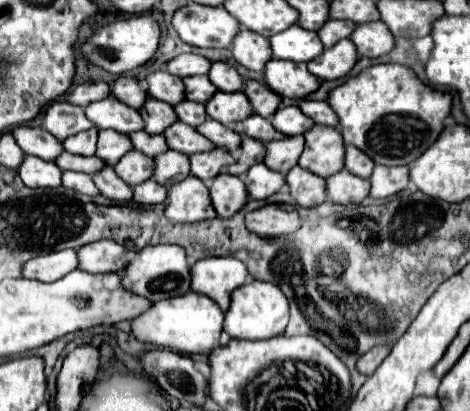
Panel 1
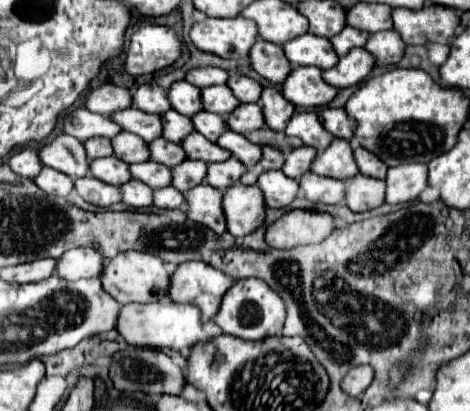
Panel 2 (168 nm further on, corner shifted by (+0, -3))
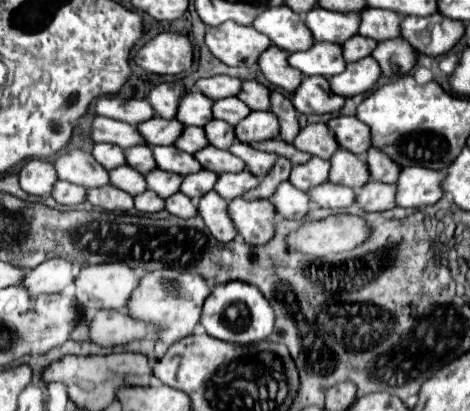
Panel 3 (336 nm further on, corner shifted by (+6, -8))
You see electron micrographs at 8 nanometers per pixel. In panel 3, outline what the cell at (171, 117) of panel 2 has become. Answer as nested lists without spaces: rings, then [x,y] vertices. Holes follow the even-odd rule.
[[[184,126],[182,134],[176,138],[174,142],[176,148],[188,152],[188,154],[196,154],[200,148],[208,146],[208,140],[204,140],[204,130],[198,126]]]

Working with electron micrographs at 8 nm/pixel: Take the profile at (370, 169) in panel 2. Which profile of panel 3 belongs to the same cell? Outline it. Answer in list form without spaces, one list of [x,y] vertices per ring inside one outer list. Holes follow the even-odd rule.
[[[368,148],[366,164],[370,178],[384,184],[394,184],[396,176],[400,174],[400,166],[392,164],[392,160],[388,160],[388,156],[384,156],[382,152],[376,152],[376,148]]]

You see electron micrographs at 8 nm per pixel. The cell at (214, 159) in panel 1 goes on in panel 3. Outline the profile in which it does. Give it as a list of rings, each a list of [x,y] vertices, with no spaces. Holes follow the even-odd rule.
[[[248,170],[242,172],[224,172],[218,176],[214,190],[224,198],[224,200],[234,200],[236,196],[242,196],[248,188],[254,188],[258,184],[258,178],[252,176]]]

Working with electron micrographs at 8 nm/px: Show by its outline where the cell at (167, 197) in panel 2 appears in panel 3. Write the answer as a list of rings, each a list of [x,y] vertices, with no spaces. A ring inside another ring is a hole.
[[[176,192],[170,198],[166,198],[164,210],[170,212],[170,214],[174,214],[174,216],[180,216],[180,218],[190,218],[190,216],[196,214],[194,202],[188,196],[184,196],[182,192]]]

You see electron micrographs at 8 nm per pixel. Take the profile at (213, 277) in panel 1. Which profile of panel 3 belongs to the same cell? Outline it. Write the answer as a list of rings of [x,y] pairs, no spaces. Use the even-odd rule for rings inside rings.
[[[164,268],[164,270],[148,272],[142,278],[140,288],[136,288],[136,292],[132,294],[128,308],[130,308],[130,316],[136,316],[138,320],[144,320],[144,322],[160,324],[158,340],[166,344],[174,344],[176,340],[182,340],[194,332],[194,326],[200,322],[202,306],[210,296],[210,292],[212,288],[200,274],[176,272],[176,270]]]

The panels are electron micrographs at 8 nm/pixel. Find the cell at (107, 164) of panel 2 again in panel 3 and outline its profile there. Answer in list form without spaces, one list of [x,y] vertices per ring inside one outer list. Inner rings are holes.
[[[118,166],[118,168],[112,168],[108,172],[110,176],[110,184],[124,190],[124,192],[130,192],[132,196],[136,196],[136,192],[144,192],[146,190],[146,184],[144,184],[144,176],[140,172],[136,172],[134,168],[130,166]]]

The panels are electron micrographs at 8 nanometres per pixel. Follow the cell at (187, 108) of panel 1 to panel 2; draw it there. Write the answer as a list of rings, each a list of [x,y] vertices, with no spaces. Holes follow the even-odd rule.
[[[200,111],[198,115],[192,117],[192,121],[194,121],[196,131],[202,133],[206,139],[214,141],[214,143],[218,141],[218,135],[222,135],[222,131],[228,129],[228,127],[226,127],[226,121],[224,121],[220,115],[208,113],[208,111]]]

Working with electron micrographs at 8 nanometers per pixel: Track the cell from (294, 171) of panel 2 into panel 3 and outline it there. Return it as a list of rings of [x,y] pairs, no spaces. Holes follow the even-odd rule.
[[[312,156],[308,162],[292,166],[292,172],[290,172],[288,180],[296,188],[300,188],[300,190],[306,192],[308,188],[312,188],[312,186],[322,184],[324,180],[328,180],[328,160]]]

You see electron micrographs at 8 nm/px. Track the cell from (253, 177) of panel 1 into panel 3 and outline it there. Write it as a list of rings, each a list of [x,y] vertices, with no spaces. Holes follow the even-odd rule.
[[[282,182],[278,184],[274,196],[270,198],[270,202],[274,204],[276,212],[282,218],[302,218],[308,212],[310,200],[308,194],[294,188],[290,182]]]

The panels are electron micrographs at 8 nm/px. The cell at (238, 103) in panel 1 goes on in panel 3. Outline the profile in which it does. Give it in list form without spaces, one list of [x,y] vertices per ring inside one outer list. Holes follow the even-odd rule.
[[[250,112],[240,124],[236,124],[236,138],[246,144],[274,138],[276,132],[278,120],[270,112]]]

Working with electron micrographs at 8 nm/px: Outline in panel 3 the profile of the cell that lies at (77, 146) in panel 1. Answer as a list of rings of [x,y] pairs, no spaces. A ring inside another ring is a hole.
[[[94,144],[92,156],[96,158],[98,164],[102,164],[106,170],[112,170],[124,162],[124,154],[116,144]]]

